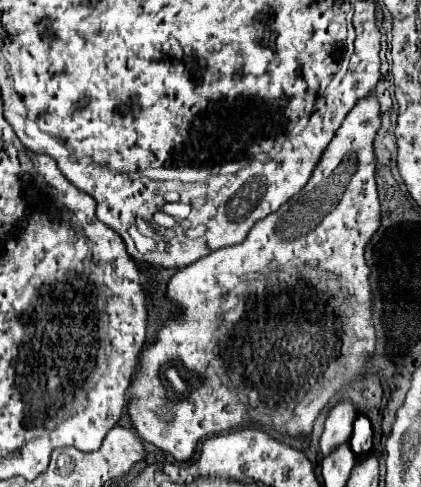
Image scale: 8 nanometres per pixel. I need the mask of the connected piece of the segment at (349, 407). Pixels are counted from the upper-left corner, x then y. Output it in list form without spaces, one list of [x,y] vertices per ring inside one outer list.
[[[340,400],[336,406],[328,410],[328,418],[324,424],[324,434],[320,438],[320,452],[326,456],[338,444],[346,442],[352,434],[352,422],[356,418],[356,406],[352,400]]]

